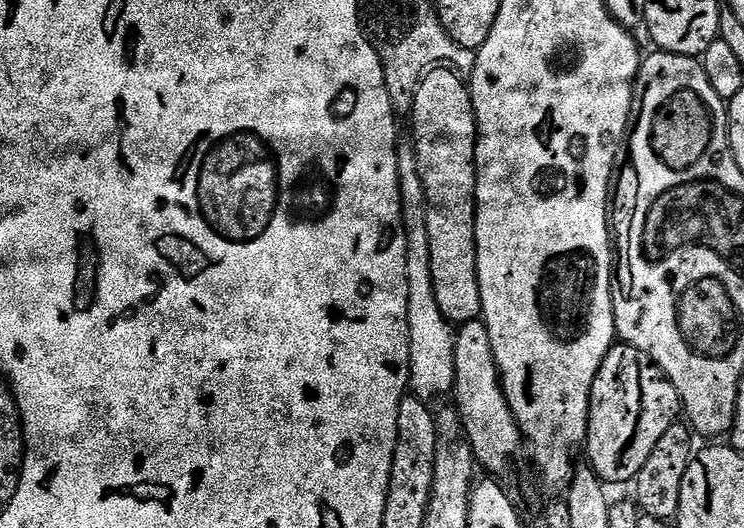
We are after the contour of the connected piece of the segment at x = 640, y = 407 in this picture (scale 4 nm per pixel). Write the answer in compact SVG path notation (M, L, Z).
M613 344L592 387L590 431L586 441L591 468L608 486L635 481L662 434L681 416L680 395L664 371L633 344Z

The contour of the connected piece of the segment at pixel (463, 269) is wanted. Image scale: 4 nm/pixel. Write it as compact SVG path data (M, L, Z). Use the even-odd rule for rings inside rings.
M452 66L431 68L422 78L422 82L414 94L414 102L410 113L413 140L411 143L414 145L414 151L418 158L418 170L422 178L422 186L426 190L426 202L428 203L426 234L430 234L430 278L434 278L434 298L438 298L438 310L442 310L442 314L450 322L478 320L482 316L482 290L478 286L478 250L476 249L476 115L474 114L472 89L466 83L465 77L463 80L459 75L463 76Z

